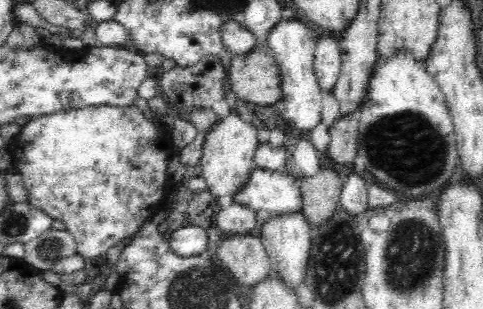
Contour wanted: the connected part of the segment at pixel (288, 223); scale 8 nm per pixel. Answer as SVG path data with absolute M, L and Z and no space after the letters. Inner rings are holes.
M301 211L269 216L261 226L260 239L268 254L271 269L289 289L296 289L304 282L305 267L308 265L309 248L311 248L310 230L311 226Z

